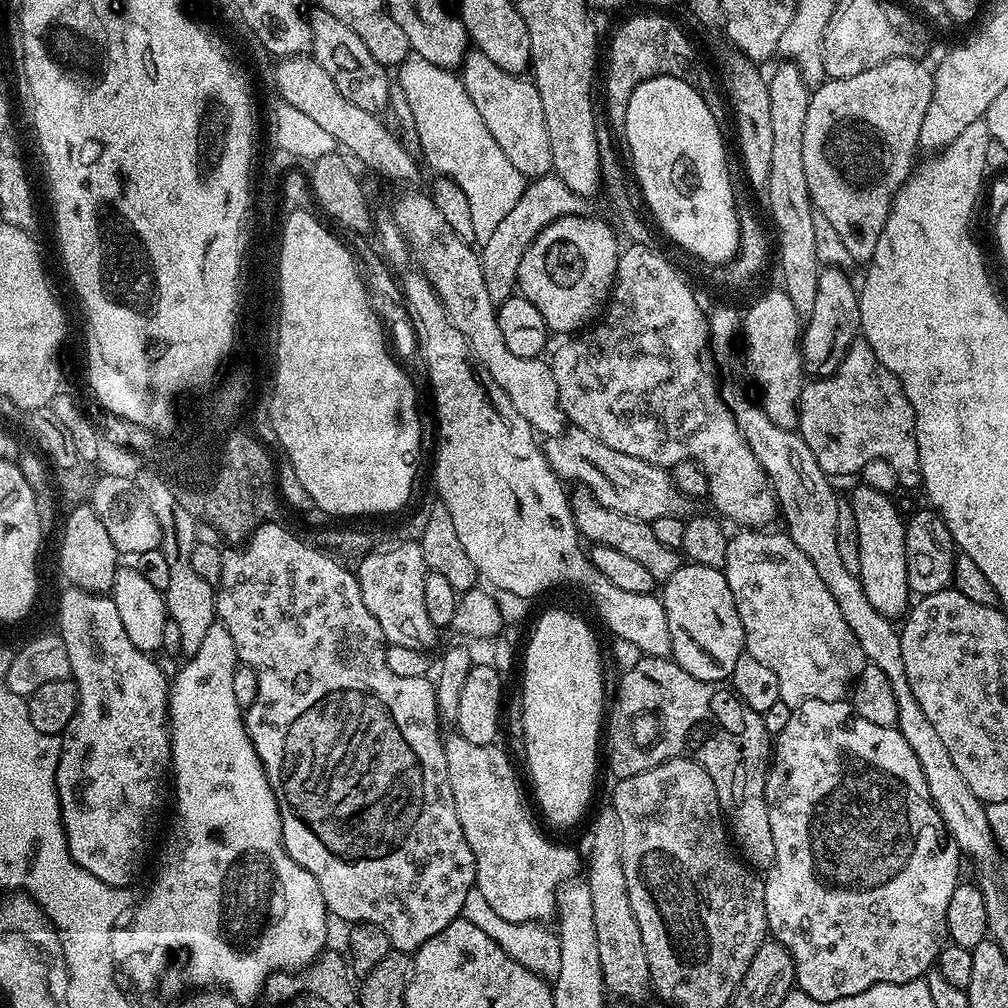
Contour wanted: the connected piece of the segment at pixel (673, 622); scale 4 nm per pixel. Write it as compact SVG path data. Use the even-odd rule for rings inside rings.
M681 563L668 580L663 581L662 599L666 610L666 622L670 622L671 659L675 660L686 674L694 674L699 680L715 680L724 682L729 679L738 658L745 655L744 631L742 618L738 618L738 606L734 602L734 594L726 582L723 571L710 566Z

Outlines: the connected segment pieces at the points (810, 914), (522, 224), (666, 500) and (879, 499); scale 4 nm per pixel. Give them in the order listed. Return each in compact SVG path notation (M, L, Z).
M847 699L802 702L792 709L786 730L775 737L766 778L766 806L770 814L770 834L774 834L774 863L763 877L766 922L771 939L786 946L790 958L794 958L795 987L818 1002L834 1002L838 998L862 994L862 990L870 990L875 984L901 984L927 977L948 940L946 910L950 907L956 885L962 880L962 853L944 828L930 798L930 790L926 790L922 766L918 766L910 742L902 738L900 731L896 727L874 726L874 722L866 722Z
M554 174L537 176L531 182L525 183L522 198L518 198L510 214L502 218L500 225L494 229L490 242L486 242L479 249L482 274L486 278L486 290L497 306L506 302L506 298L510 298L517 291L518 266L536 235L558 218L583 213L584 204L585 197L576 196L574 190L570 190L570 186L566 186L566 182L562 182Z
M569 427L560 435L545 439L542 447L549 466L561 480L573 480L573 485L589 488L601 506L618 514L650 522L667 516L684 518L693 511L693 501L677 490L675 480L665 469L642 462L642 458L630 458L630 454L622 454L622 450L610 450L606 442L598 442L598 438L580 428Z
M863 482L857 483L850 503L858 526L858 562L860 581L866 598L878 610L878 614L889 618L900 618L910 607L910 589L906 578L905 517L897 501L887 492L879 492Z

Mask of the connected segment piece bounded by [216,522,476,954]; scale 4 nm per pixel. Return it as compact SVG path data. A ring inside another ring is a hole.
M280 522L261 524L248 537L243 546L225 547L220 554L222 558L222 578L216 588L216 615L219 623L224 624L226 630L230 630L230 638L234 638L234 650L236 651L237 661L250 666L250 670L254 670L254 674L258 674L258 698L254 698L254 702L246 710L244 726L248 730L250 742L254 742L254 750L258 754L258 758L264 767L266 778L274 790L274 798L280 811L282 838L284 839L286 850L290 854L290 858L294 858L294 862L298 862L298 866L302 866L306 870L310 870L310 874L314 874L314 878L318 882L318 890L322 890L324 905L328 908L329 913L335 919L337 916L340 920L348 920L347 923L349 925L373 924L378 926L382 930L386 930L386 938L390 938L395 951L415 954L422 946L422 942L434 938L434 934L438 934L438 930L446 930L446 926L450 926L450 922L461 919L464 903L466 902L466 894L470 894L470 890L476 882L474 854L470 850L470 842L466 842L466 834L462 834L462 822L458 822L458 810L454 810L454 794L450 794L450 778L446 774L446 754L444 753L442 731L440 732L442 721L436 709L436 685L428 676L402 678L402 674L394 674L394 670L390 670L390 666L386 666L386 641L382 634L382 626L378 626L378 618L374 618L374 614L370 614L370 610L366 610L366 602L362 602L362 590L356 581L355 571L349 565L342 564L340 561L335 560L333 556L328 555L328 553L320 551L319 548L308 543L307 539L300 537L299 540L290 529L283 528L282 525L283 523Z

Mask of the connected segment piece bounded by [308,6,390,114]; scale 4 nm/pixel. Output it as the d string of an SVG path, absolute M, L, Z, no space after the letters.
M316 6L309 11L311 26L312 50L311 56L329 74L334 86L341 91L342 96L354 106L359 106L367 112L383 113L390 100L390 80L387 67L377 62L350 26L334 18L325 8Z

